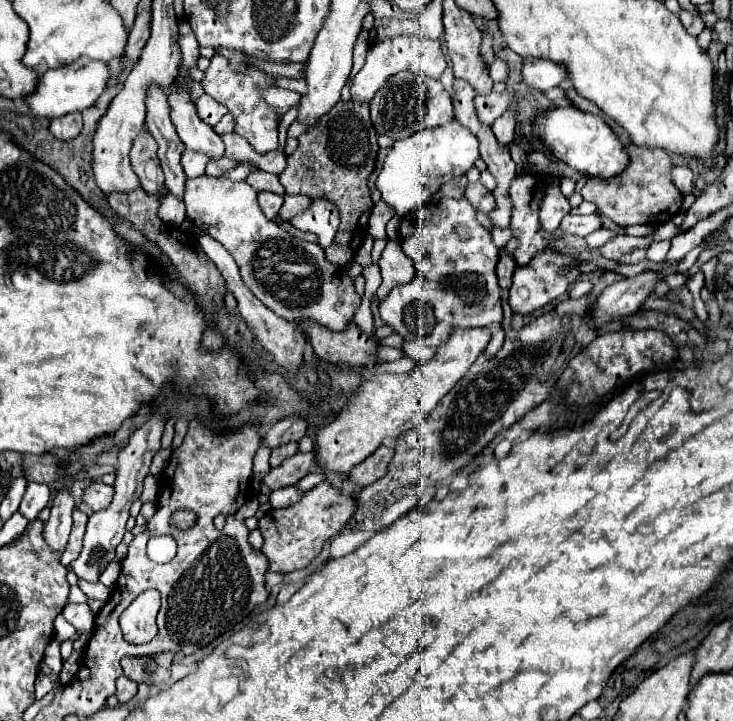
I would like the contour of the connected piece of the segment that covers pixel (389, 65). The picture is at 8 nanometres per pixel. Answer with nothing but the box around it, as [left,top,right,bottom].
[350,34,447,104]

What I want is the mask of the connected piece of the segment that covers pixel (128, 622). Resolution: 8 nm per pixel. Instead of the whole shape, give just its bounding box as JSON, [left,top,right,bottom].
[119,590,161,644]

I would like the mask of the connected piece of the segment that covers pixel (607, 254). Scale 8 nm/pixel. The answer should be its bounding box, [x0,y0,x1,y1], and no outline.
[601,236,655,260]

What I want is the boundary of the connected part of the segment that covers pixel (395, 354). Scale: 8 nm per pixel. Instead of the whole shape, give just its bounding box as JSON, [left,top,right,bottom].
[377,346,405,362]

